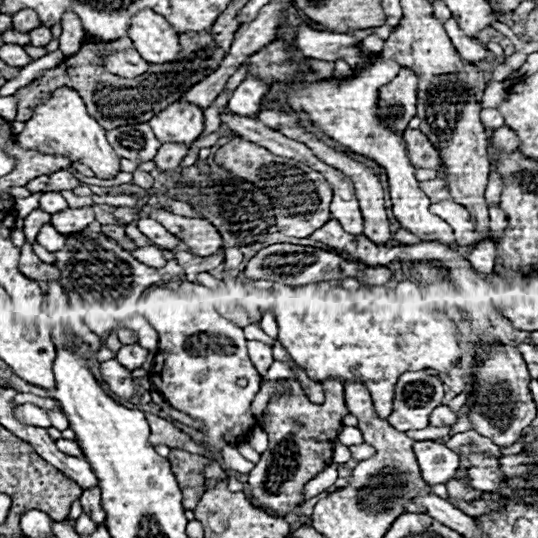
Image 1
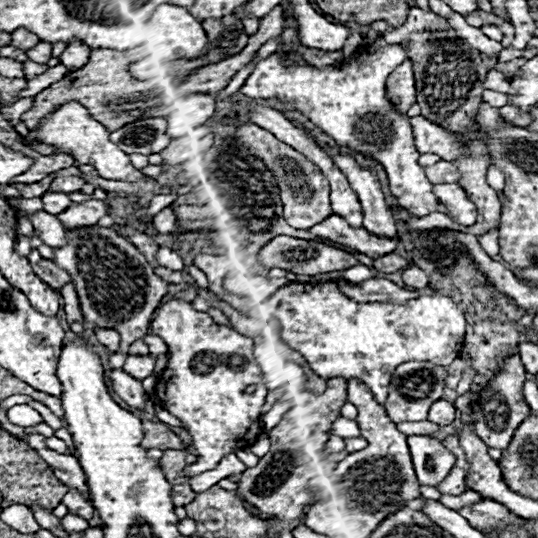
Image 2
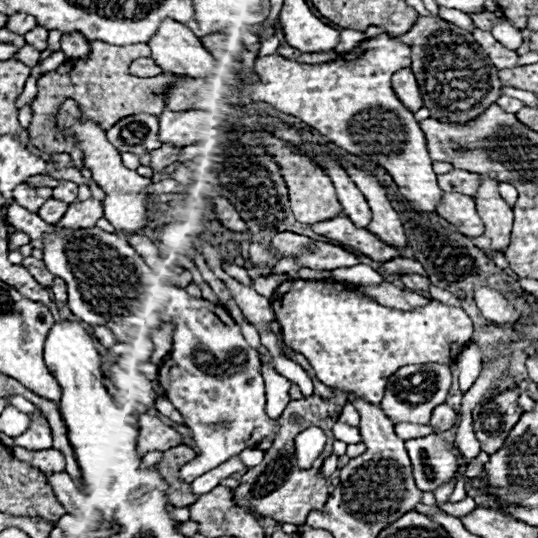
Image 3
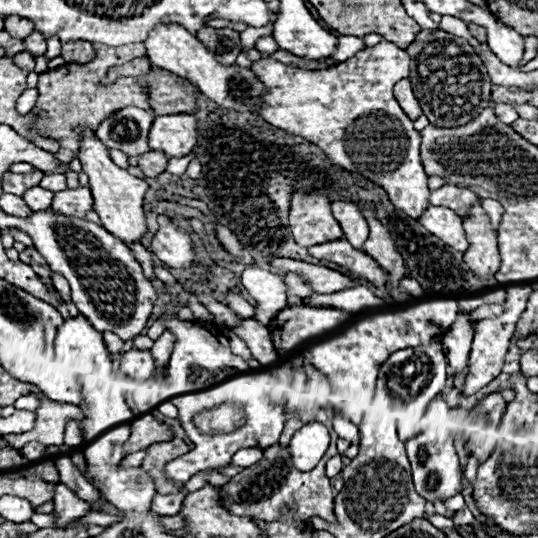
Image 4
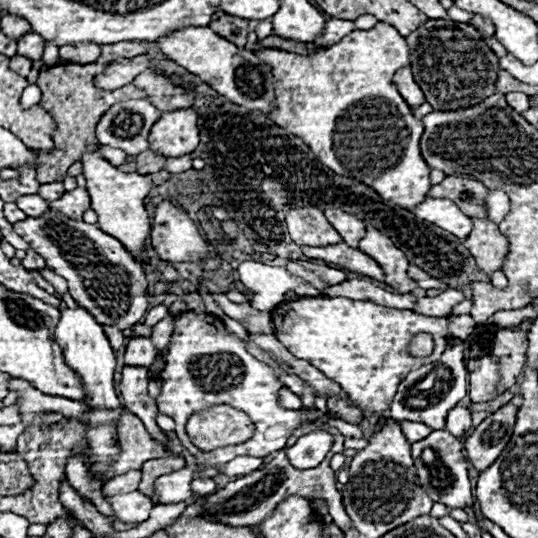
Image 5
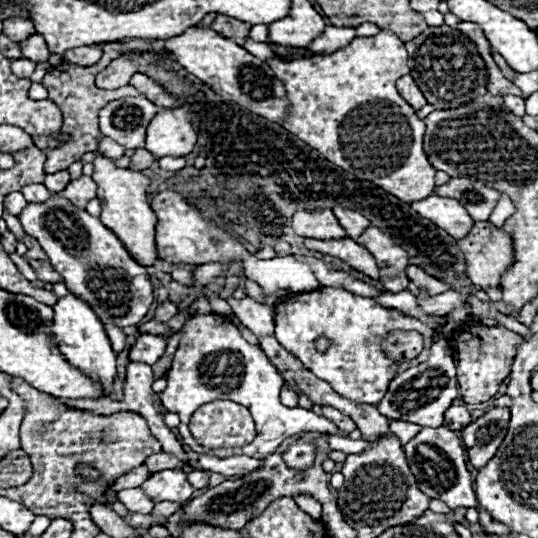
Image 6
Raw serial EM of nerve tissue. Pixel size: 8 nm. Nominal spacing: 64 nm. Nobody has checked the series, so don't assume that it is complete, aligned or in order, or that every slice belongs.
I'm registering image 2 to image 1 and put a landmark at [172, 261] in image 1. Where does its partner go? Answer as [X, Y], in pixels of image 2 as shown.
[187, 264]

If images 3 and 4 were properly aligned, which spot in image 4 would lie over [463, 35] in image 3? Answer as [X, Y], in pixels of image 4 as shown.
[462, 45]

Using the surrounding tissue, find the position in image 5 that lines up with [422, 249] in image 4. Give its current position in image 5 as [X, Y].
[422, 240]

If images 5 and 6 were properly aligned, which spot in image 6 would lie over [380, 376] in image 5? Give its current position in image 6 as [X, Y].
[367, 375]

